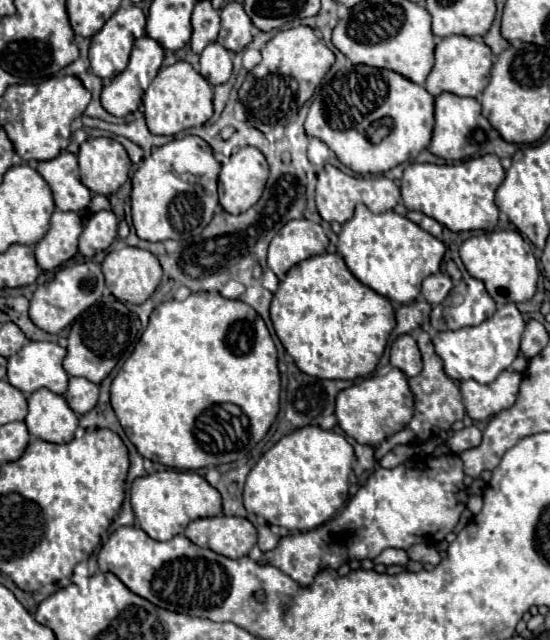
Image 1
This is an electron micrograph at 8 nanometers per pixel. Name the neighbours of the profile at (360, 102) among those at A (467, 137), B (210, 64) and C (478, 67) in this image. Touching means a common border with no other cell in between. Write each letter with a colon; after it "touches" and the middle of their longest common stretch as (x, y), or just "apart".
A: touches (433, 121)
B: apart
C: touches (427, 90)

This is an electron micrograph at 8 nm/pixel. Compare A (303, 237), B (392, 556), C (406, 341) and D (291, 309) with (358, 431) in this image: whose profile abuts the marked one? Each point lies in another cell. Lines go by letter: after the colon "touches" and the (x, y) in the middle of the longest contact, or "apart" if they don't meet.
A: apart
B: apart
C: touches (401, 371)
D: touches (364, 377)

